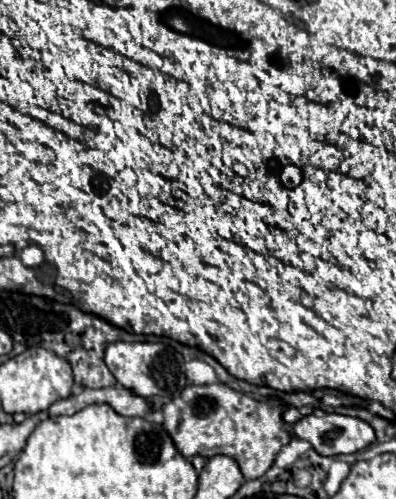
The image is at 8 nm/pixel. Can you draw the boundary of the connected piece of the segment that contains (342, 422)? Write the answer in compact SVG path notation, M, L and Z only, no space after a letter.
M343 414L305 416L293 426L293 434L301 440L309 440L323 456L353 454L375 442L375 430L365 420Z

